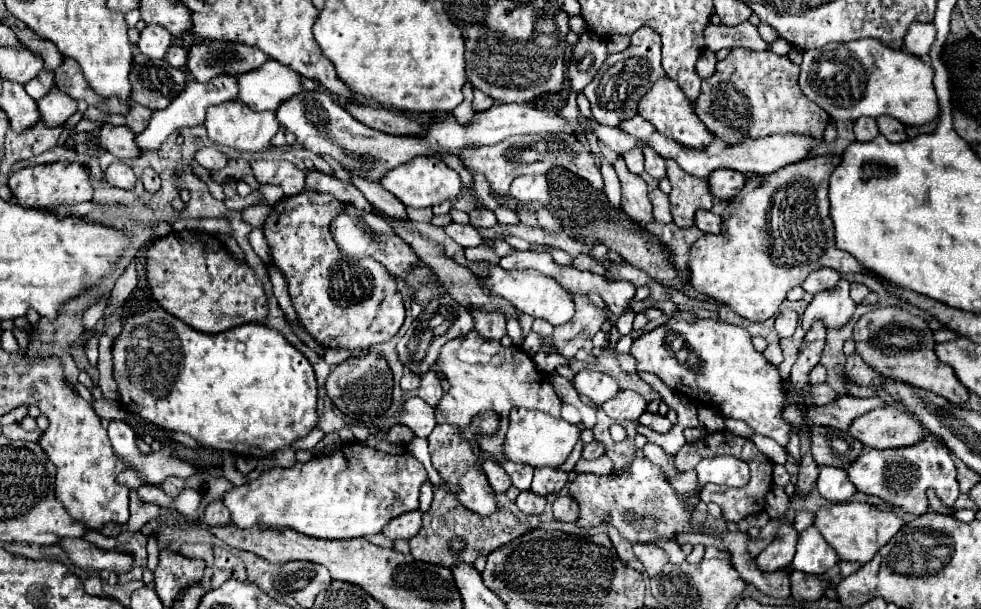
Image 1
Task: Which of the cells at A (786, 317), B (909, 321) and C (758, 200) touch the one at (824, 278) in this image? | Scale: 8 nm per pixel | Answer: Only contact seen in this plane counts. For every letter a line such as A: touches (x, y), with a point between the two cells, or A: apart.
A: apart
B: apart
C: touches (820, 269)

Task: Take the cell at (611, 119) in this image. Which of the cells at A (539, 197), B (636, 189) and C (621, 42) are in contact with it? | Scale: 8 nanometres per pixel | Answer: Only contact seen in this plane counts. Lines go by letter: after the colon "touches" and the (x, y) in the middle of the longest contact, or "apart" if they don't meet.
A: apart
B: apart
C: touches (622, 49)

